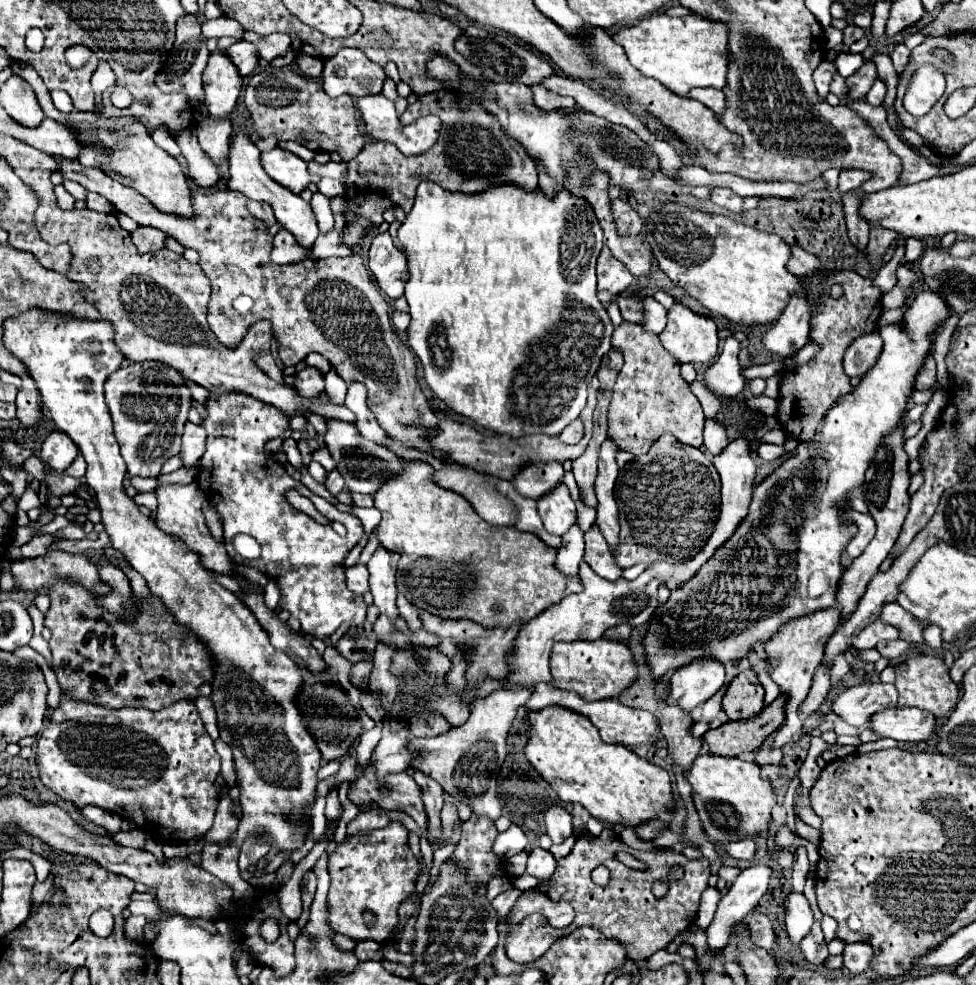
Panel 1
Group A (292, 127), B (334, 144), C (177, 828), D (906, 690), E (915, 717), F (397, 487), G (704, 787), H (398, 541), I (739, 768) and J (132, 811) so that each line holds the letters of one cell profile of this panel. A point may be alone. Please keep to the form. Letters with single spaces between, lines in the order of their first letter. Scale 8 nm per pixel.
A B
C J
D
E
F H
G I

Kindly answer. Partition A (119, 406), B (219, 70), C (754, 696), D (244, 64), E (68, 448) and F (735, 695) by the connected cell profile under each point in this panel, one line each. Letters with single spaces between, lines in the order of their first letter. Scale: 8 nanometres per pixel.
A
B
C F
D
E

